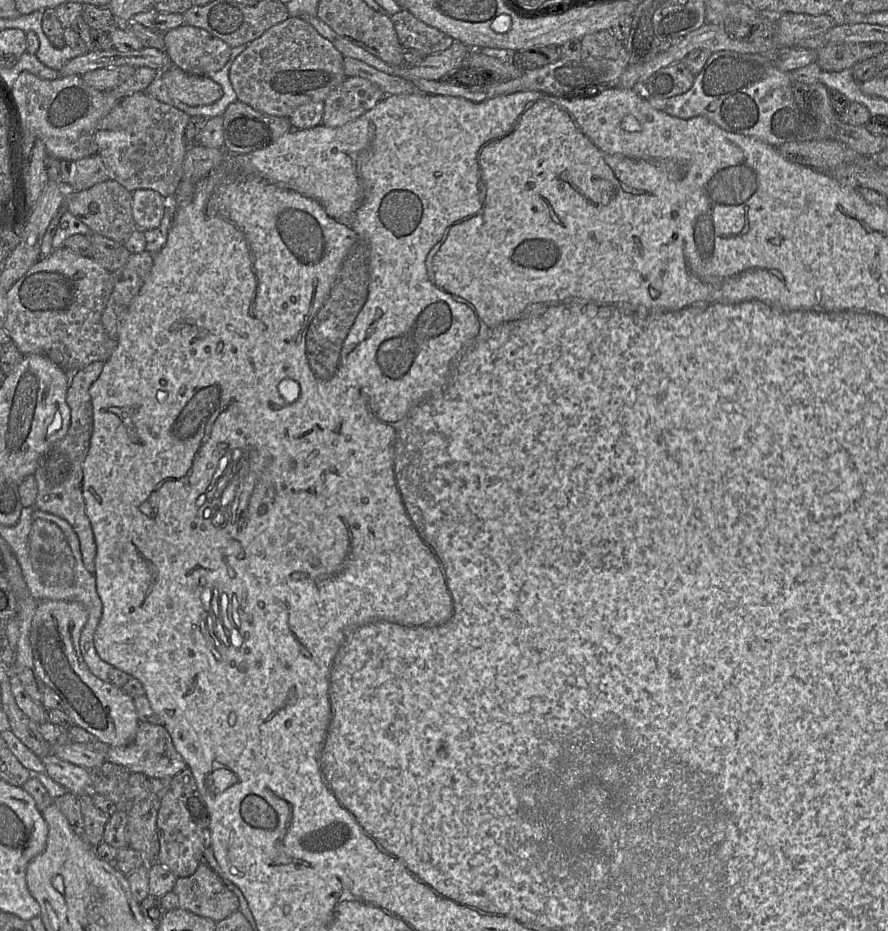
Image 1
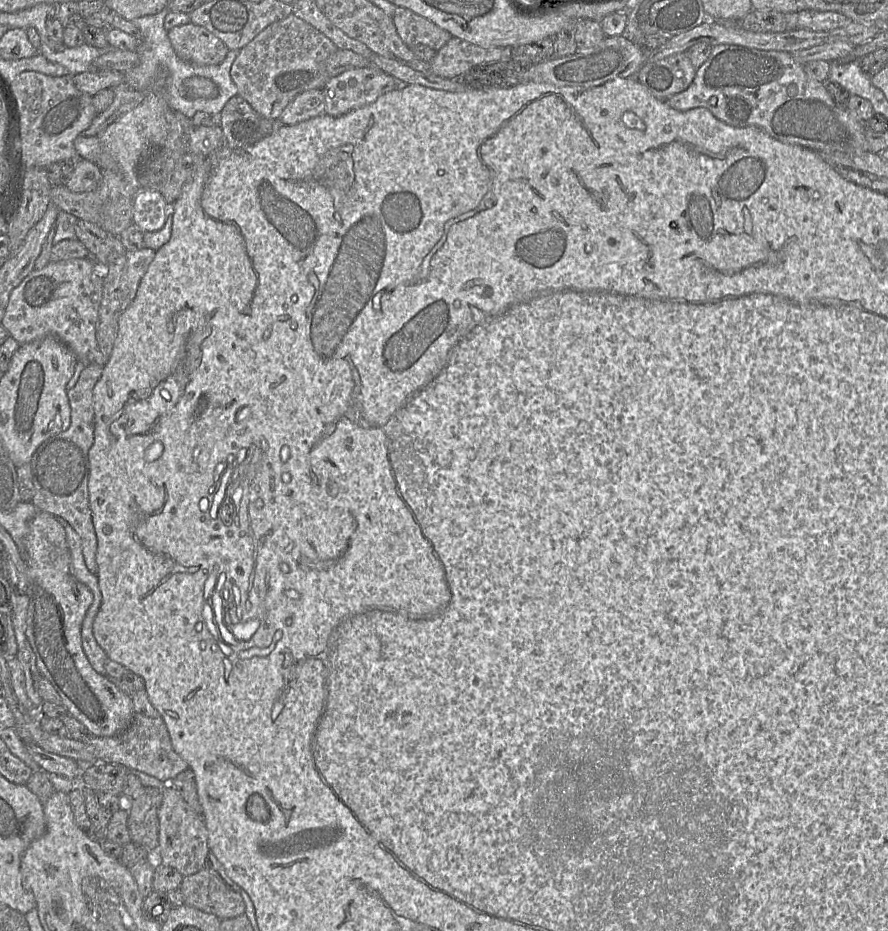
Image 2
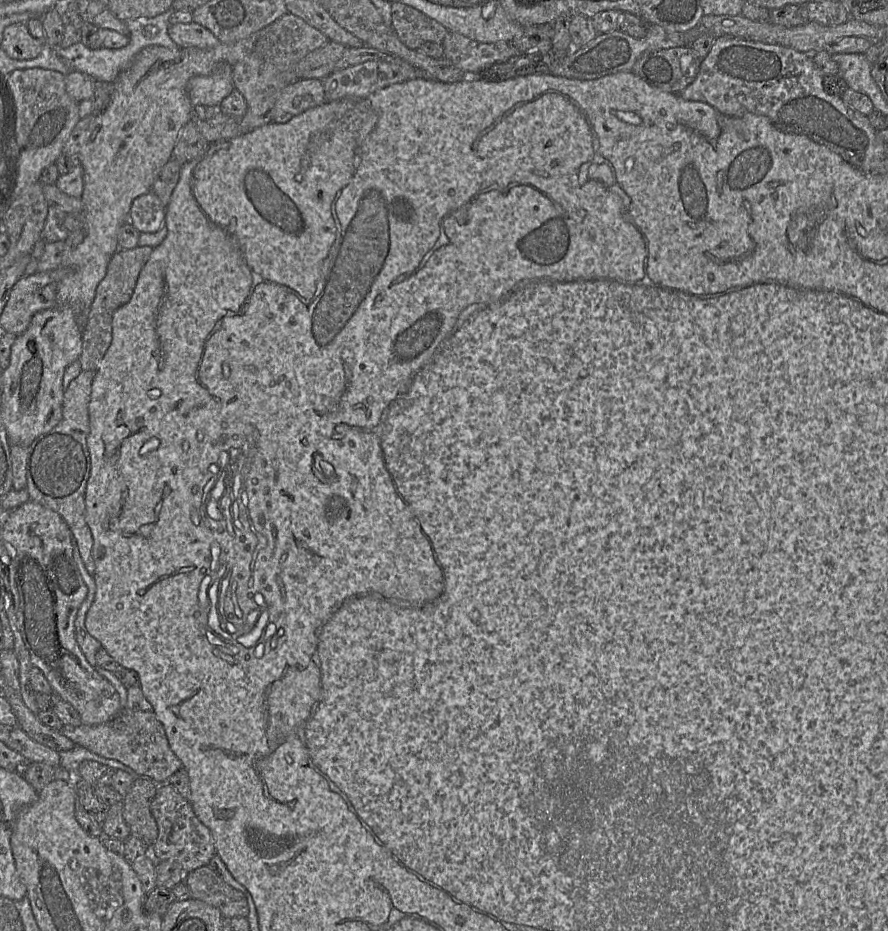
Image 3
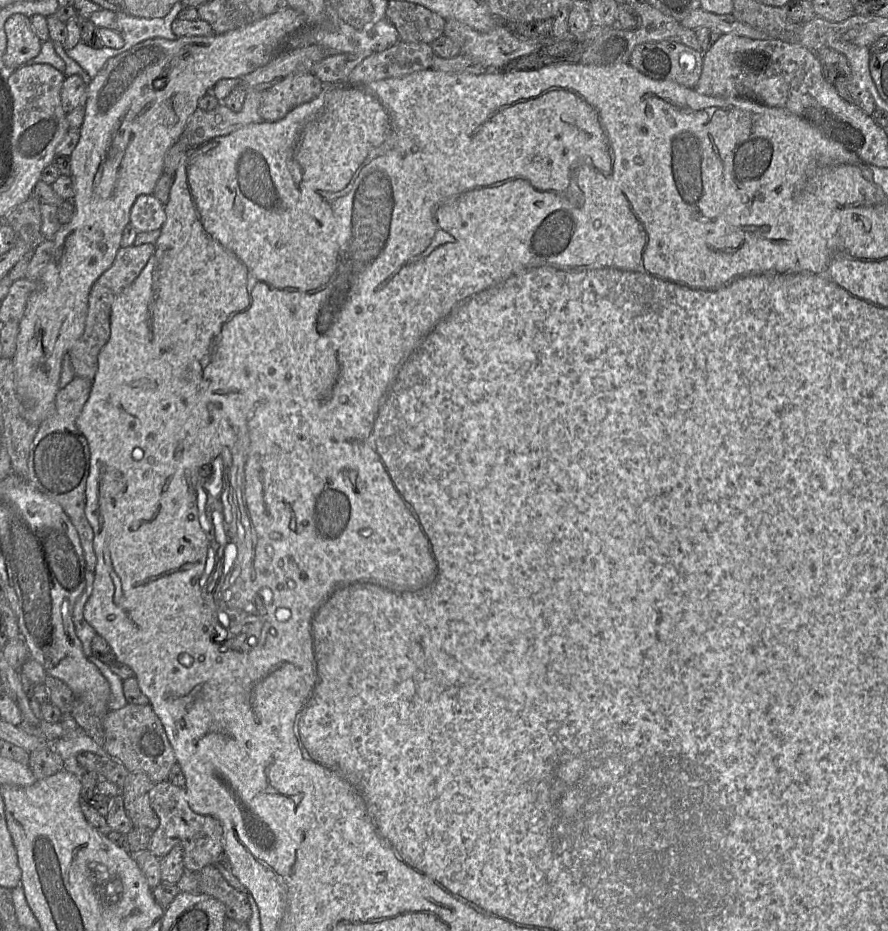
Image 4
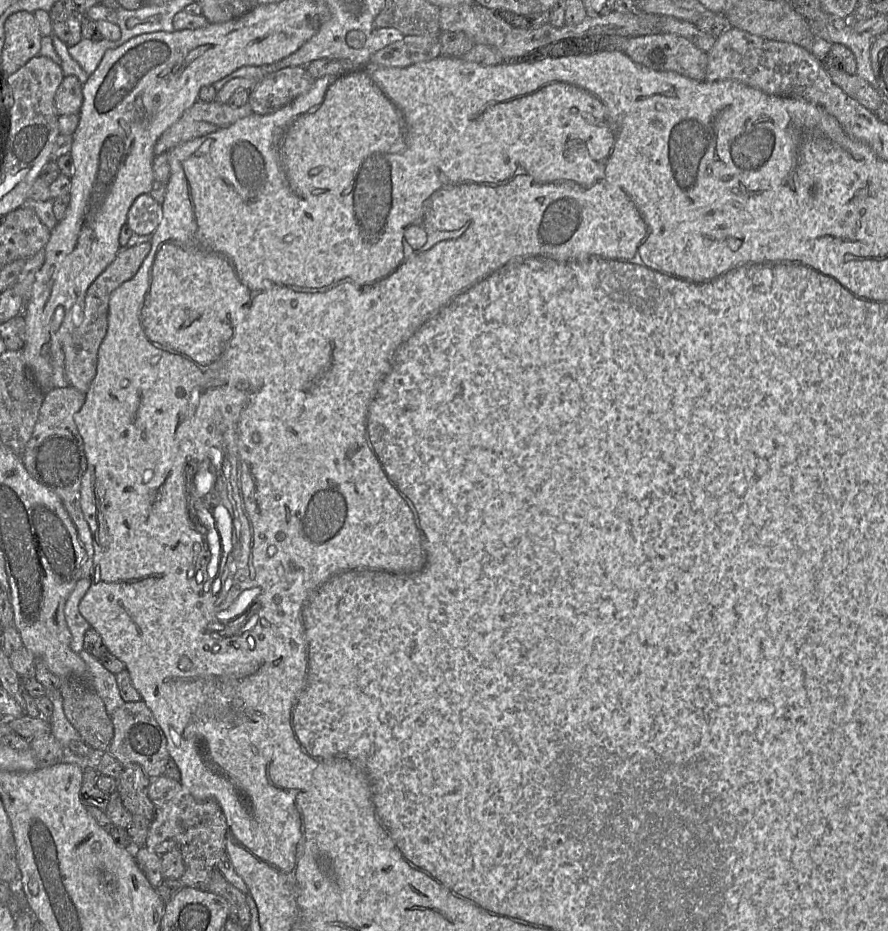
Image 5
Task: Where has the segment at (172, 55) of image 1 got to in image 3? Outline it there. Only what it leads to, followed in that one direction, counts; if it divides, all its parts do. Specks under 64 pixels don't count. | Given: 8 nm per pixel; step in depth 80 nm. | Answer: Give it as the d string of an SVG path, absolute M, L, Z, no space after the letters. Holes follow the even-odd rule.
M177 23L168 29L171 39L180 47L214 48L221 42L206 27L195 23Z

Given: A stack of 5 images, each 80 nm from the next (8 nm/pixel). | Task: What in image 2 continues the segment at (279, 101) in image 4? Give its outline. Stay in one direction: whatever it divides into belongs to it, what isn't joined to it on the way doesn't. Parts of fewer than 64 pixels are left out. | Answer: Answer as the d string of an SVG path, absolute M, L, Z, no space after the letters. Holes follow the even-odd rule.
M321 89L308 90L297 95L283 110L279 121L295 125L325 113L325 99Z

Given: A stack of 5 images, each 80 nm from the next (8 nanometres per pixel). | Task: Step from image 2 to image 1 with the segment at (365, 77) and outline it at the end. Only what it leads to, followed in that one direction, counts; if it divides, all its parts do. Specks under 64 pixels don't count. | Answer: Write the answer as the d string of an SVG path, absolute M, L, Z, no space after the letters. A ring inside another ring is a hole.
M346 77L326 97L322 124L331 128L341 127L372 109L384 96L383 91L369 80Z

